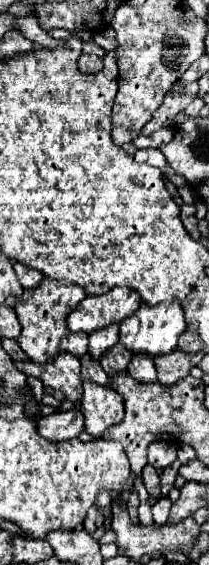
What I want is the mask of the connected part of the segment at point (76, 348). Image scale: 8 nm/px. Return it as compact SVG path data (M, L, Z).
M44 277L38 287L24 289L24 293L16 301L16 315L22 325L20 337L16 343L20 349L36 363L48 363L54 359L56 353L68 351L76 357L82 357L88 353L88 335L86 333L70 333L66 327L68 313L86 297L84 289L80 289L76 283L64 281L64 279L48 279Z

